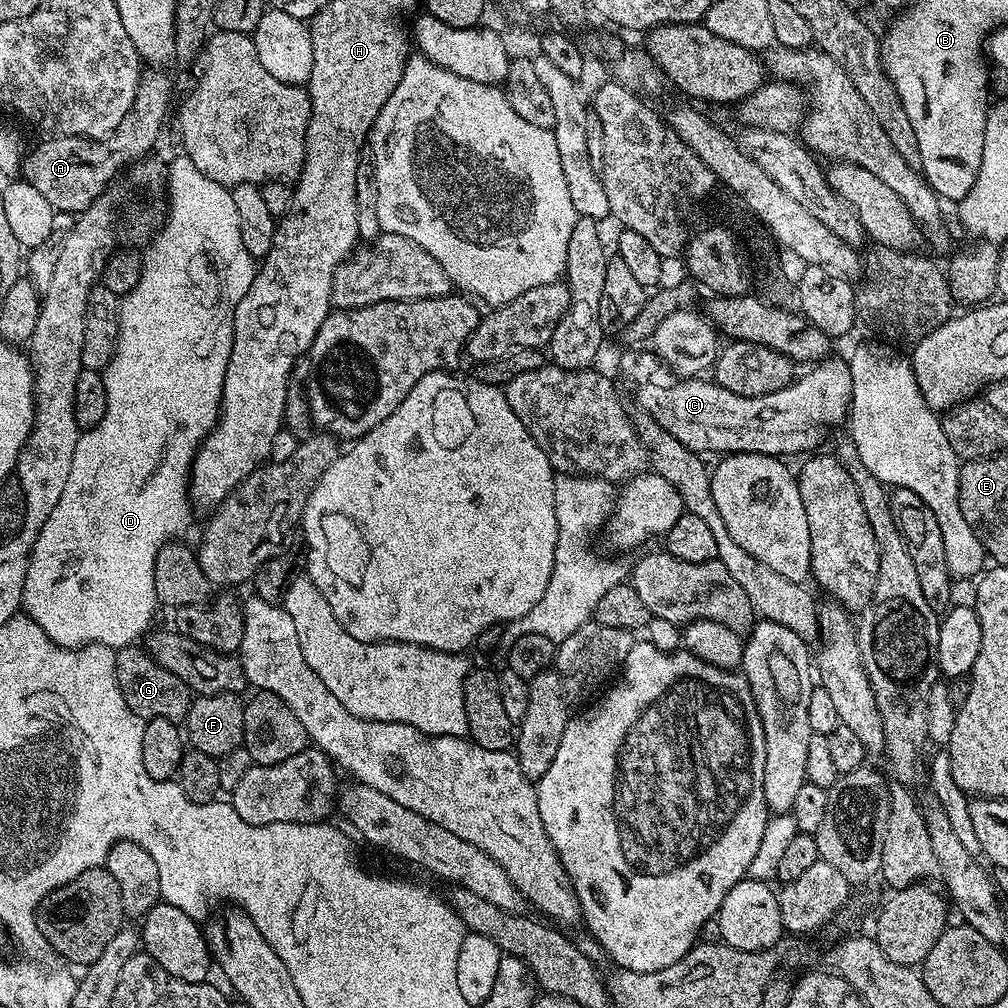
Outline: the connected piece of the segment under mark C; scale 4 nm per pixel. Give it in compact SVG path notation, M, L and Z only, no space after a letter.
M830 356L811 368L801 379L799 377L782 390L754 396L734 394L700 376L681 378L666 368L662 370L668 376L664 392L644 392L639 381L634 396L644 406L645 415L701 456L706 452L746 452L789 458L792 454L806 454L817 449L814 447L822 438L822 428L843 421L851 407L851 370L844 358Z

